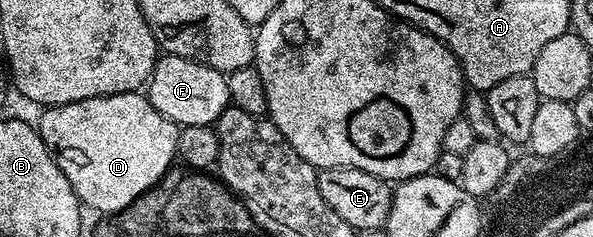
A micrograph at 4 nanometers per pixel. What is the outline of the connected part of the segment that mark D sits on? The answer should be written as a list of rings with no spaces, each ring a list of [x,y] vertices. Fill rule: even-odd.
[[[141,92],[80,99],[43,108],[41,113],[42,118],[36,121],[36,128],[56,167],[64,171],[64,179],[72,183],[72,191],[76,191],[83,206],[87,210],[95,209],[101,215],[118,213],[128,207],[140,194],[171,172],[173,165],[170,164],[178,157],[180,126],[172,119],[160,115],[160,111],[152,107],[149,96]]]

